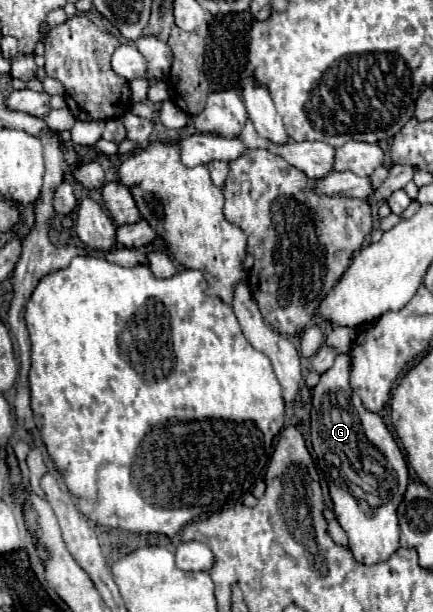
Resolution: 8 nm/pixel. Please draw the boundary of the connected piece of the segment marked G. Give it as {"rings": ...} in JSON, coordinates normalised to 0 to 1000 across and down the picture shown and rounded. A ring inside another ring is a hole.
{"rings":[[[785,577],[721,636],[721,730],[758,786],[771,838],[804,874],[813,907],[822,917],[859,923],[891,917],[919,897],[915,828],[942,796],[942,760],[878,678],[836,665],[804,616],[808,583]]]}

